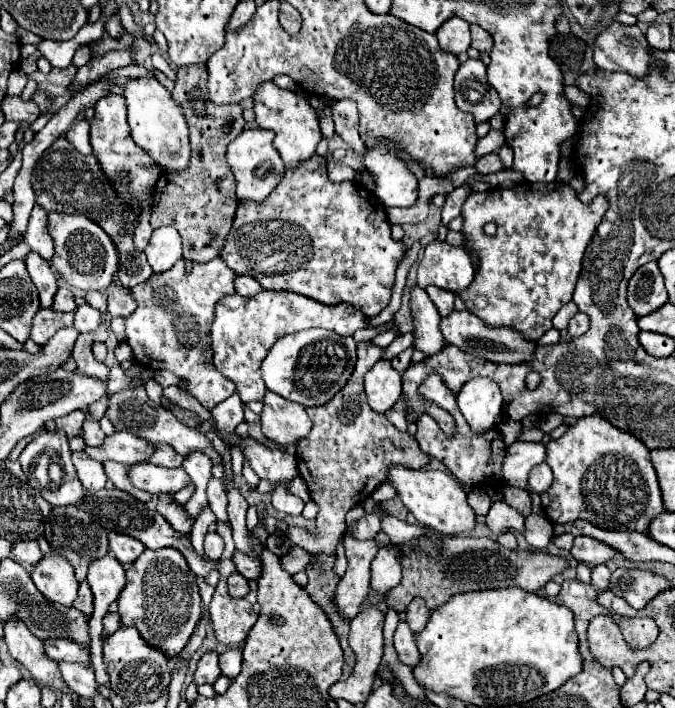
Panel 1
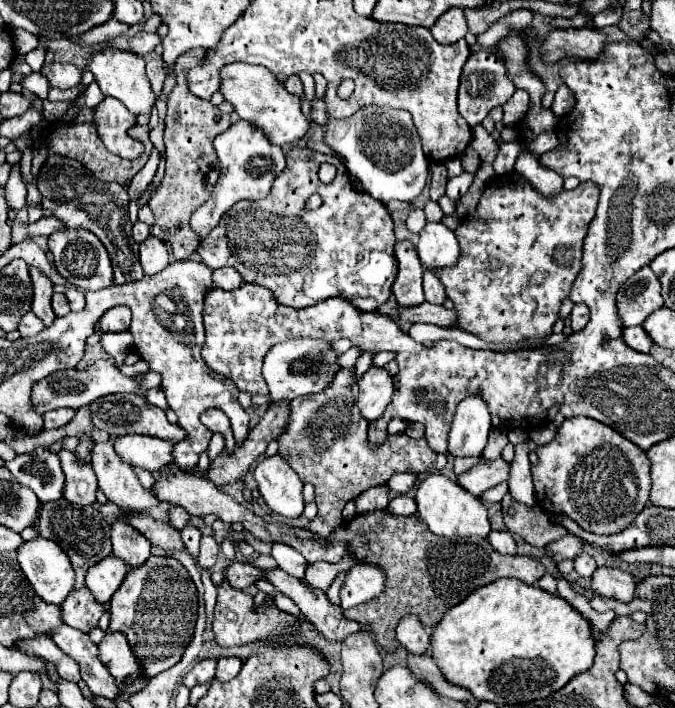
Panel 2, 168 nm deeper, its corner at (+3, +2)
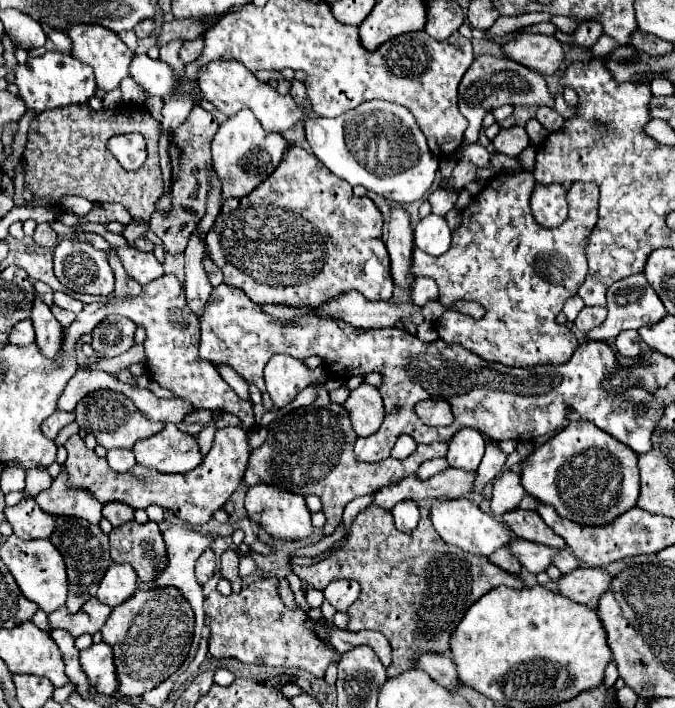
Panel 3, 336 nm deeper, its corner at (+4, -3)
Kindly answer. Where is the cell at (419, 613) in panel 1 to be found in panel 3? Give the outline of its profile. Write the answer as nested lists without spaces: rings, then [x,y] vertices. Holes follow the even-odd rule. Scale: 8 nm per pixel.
[[[427,651],[415,659],[415,669],[425,671],[431,679],[435,679],[439,685],[453,689],[459,685],[457,675],[455,675],[455,663],[449,655],[437,655],[433,651]]]

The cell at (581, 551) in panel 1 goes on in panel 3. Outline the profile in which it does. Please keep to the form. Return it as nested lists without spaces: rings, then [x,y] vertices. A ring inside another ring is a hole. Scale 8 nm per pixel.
[[[523,539],[511,543],[509,547],[511,547],[511,553],[519,559],[519,563],[531,573],[547,571],[547,567],[553,563],[553,557],[559,551],[555,547],[547,547],[547,545],[539,545]]]

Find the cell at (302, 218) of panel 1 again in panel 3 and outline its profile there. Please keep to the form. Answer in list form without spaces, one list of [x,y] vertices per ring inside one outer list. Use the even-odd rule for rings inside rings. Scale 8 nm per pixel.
[[[289,147],[279,167],[243,199],[227,199],[207,233],[209,259],[223,271],[225,283],[243,289],[259,305],[319,307],[335,295],[359,291],[369,301],[389,301],[393,279],[389,255],[381,239],[383,215],[371,199],[351,195],[351,185],[339,179],[301,147]]]

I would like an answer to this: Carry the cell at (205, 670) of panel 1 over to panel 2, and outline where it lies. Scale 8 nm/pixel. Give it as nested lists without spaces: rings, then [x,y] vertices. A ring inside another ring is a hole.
[[[208,658],[208,660],[200,660],[186,676],[184,676],[184,686],[186,688],[192,688],[196,684],[204,684],[204,682],[210,682],[216,674],[216,660],[214,658]]]

